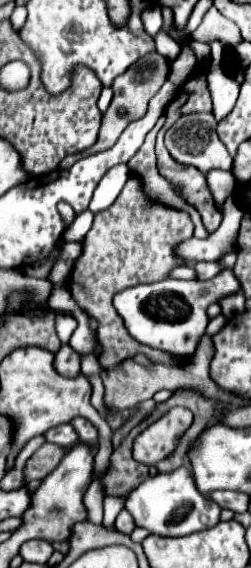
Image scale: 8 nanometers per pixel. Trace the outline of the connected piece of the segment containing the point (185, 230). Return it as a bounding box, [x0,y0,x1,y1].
[69,176,193,368]

